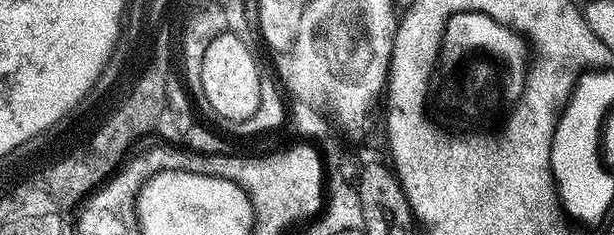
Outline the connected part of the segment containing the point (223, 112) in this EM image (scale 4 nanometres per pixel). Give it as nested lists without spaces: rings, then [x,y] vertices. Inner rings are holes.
[[[221,34],[213,40],[205,51],[202,61],[202,87],[204,98],[208,100],[208,111],[216,112],[227,124],[249,118],[260,103],[260,85],[258,83],[258,64],[256,55],[251,55],[248,43],[231,34]]]

